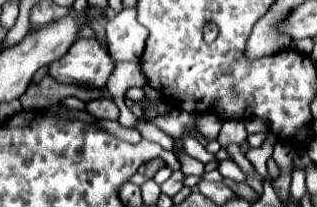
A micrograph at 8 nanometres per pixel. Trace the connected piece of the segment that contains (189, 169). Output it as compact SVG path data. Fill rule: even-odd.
M175 139L175 143L177 143L179 153L181 153L181 171L183 171L185 175L195 175L195 177L201 177L201 175L205 173L203 163L201 163L201 161L197 161L197 159L191 159L191 157L183 151L183 143L181 143L181 139Z

